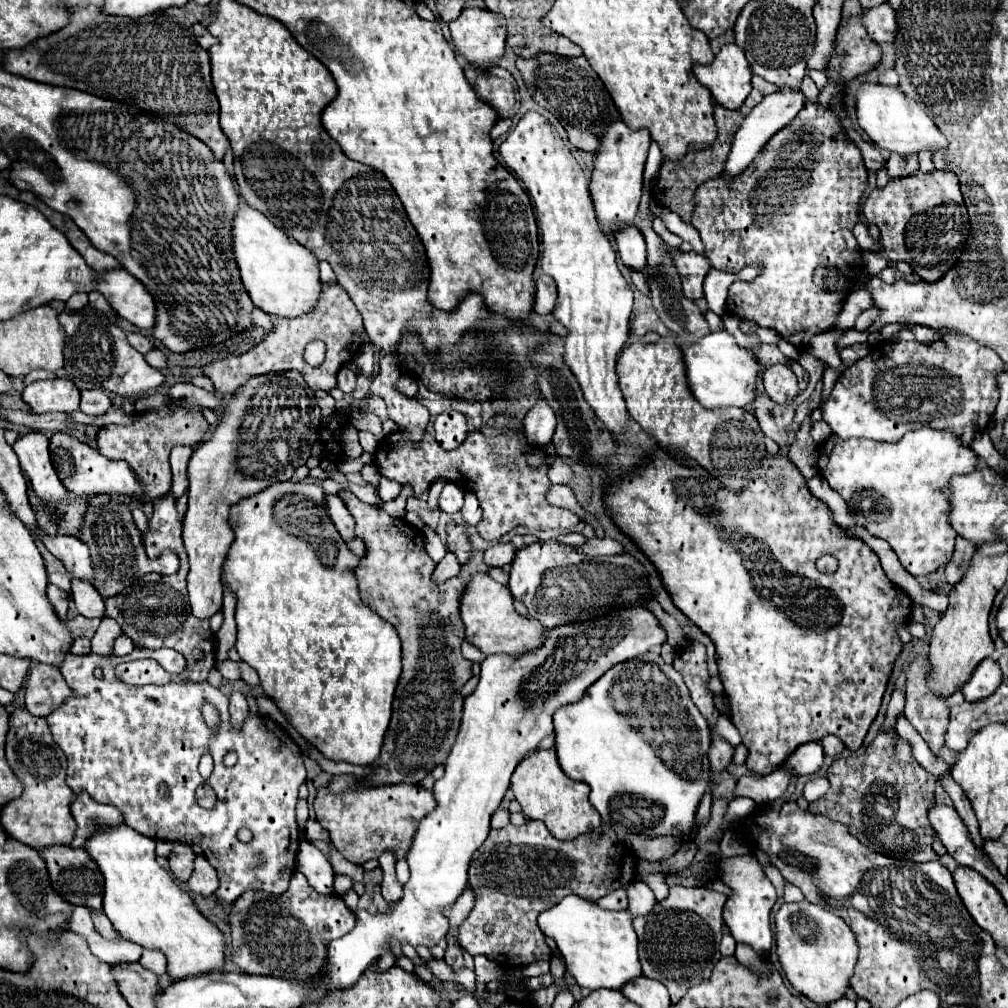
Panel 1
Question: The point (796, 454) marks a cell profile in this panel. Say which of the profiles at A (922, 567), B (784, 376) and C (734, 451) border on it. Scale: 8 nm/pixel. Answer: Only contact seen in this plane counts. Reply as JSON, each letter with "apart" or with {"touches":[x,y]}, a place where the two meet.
{"A":{"touches":[816,460]},"B":"apart","C":"apart"}

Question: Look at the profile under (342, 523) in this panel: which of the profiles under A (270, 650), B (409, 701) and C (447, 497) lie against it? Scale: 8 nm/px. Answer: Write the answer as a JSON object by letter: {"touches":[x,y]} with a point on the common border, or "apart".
{"A":{"touches":[332,521]},"B":{"touches":[349,513]},"C":"apart"}

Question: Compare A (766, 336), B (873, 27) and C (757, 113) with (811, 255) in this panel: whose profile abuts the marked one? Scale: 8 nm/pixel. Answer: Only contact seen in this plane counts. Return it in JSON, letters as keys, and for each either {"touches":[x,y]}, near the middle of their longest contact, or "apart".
{"A":{"touches":[769,329]},"B":{"touches":[867,31]},"C":{"touches":[764,145]}}

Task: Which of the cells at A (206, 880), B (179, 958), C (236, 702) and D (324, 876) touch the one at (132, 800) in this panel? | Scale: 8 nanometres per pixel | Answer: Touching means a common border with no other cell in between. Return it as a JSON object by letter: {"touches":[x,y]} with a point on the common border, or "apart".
{"A":{"touches":[213,868]},"B":{"touches":[140,833]},"C":{"touches":[230,715]},"D":{"touches":[296,853]}}

